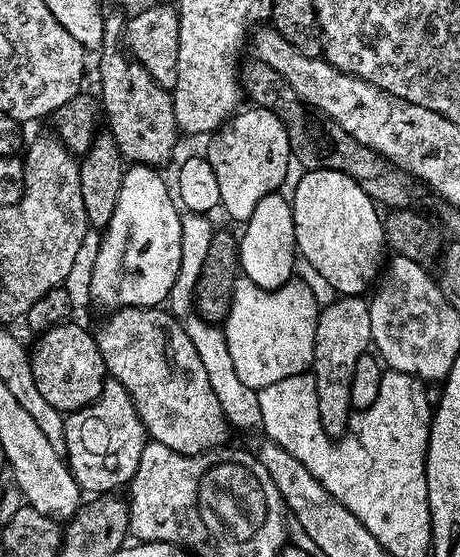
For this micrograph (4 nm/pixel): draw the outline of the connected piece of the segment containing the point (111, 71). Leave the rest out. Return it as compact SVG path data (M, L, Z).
M124 48L108 49L100 54L99 92L99 104L107 121L109 117L108 132L112 133L126 162L161 167L172 155L179 136L172 92L158 85L155 78L136 59L130 57Z

